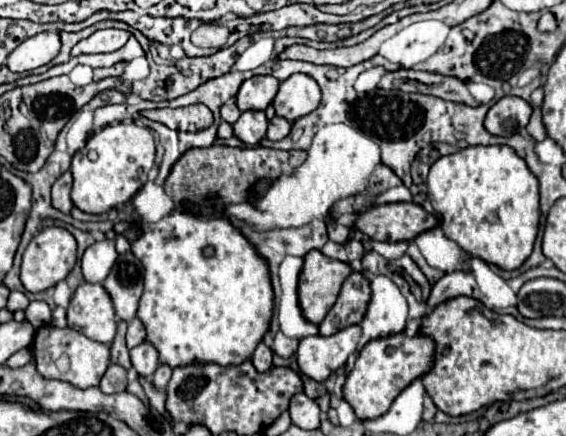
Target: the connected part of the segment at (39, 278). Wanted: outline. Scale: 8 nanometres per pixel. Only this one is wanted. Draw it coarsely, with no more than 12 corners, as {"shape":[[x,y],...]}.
{"shape":[[46,227],[22,255],[26,291],[46,291],[76,265],[76,239]]}

